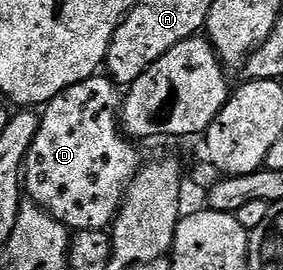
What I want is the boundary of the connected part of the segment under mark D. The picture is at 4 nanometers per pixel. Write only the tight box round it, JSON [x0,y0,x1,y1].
[22,74,142,231]

